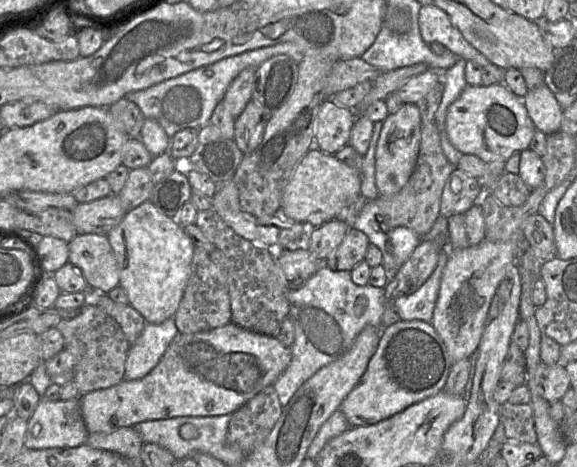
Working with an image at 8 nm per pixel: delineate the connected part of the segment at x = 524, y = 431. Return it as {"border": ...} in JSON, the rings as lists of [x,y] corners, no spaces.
{"border":[[[505,402],[500,405],[500,416],[508,441],[530,444],[538,442],[530,404],[515,405]]]}

